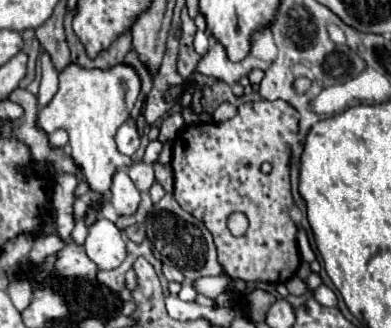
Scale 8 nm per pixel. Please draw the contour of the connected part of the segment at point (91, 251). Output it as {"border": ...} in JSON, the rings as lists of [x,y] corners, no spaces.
{"border":[[[104,217],[96,219],[94,225],[88,227],[88,237],[84,247],[88,257],[102,271],[118,267],[126,257],[126,241],[122,239],[122,231]]]}

